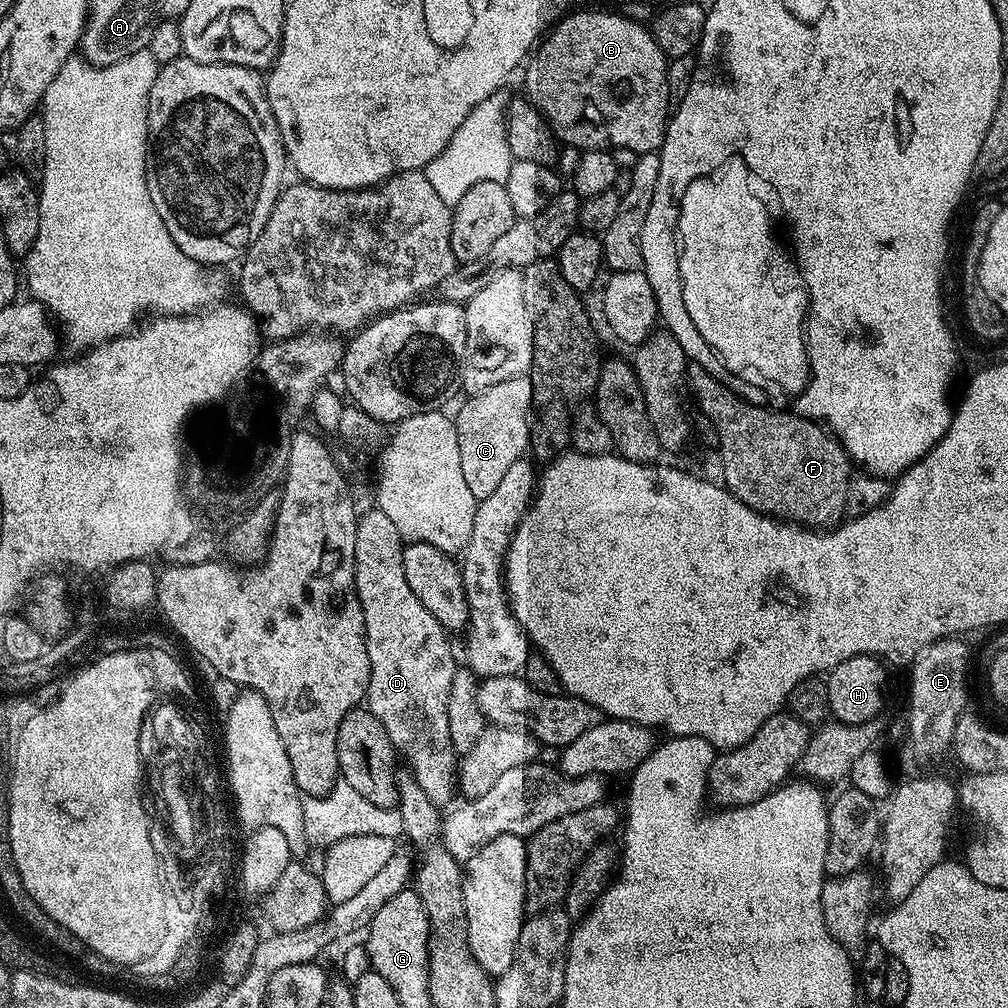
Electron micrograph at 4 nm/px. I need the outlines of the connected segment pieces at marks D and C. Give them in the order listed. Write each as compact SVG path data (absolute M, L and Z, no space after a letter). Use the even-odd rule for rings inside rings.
M373 507L356 521L354 538L354 570L356 571L356 593L364 615L364 637L366 650L370 658L370 686L366 697L369 712L382 722L390 742L406 763L407 771L422 786L426 798L438 806L453 803L452 795L458 792L458 754L450 742L450 721L446 714L446 702L450 702L450 682L458 661L452 657L452 644L449 633L443 626L414 598L414 590L406 582L402 571L402 554L405 541L401 539L398 529L380 508Z
M528 374L511 376L506 378L506 382L494 382L494 386L476 388L469 396L472 397L460 409L455 410L454 417L463 480L479 502L490 498L491 492L506 474L507 467L529 451L528 422L532 415L532 378Z

